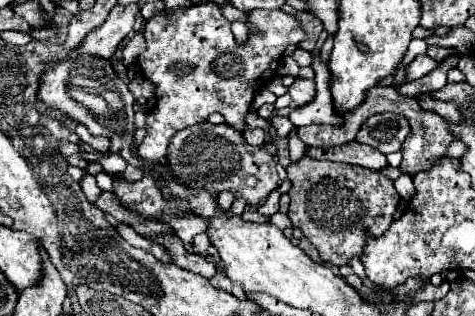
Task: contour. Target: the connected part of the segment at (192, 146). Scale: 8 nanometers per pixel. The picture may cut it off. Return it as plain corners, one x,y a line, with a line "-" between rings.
206,121
178,131
170,141
164,161
170,165
170,171
174,171
174,177
182,179
190,187
206,187
214,195
232,191
236,197
244,197
248,203
260,203
270,195
278,181
274,149
274,143
252,147
234,127
228,127
226,123
212,125

